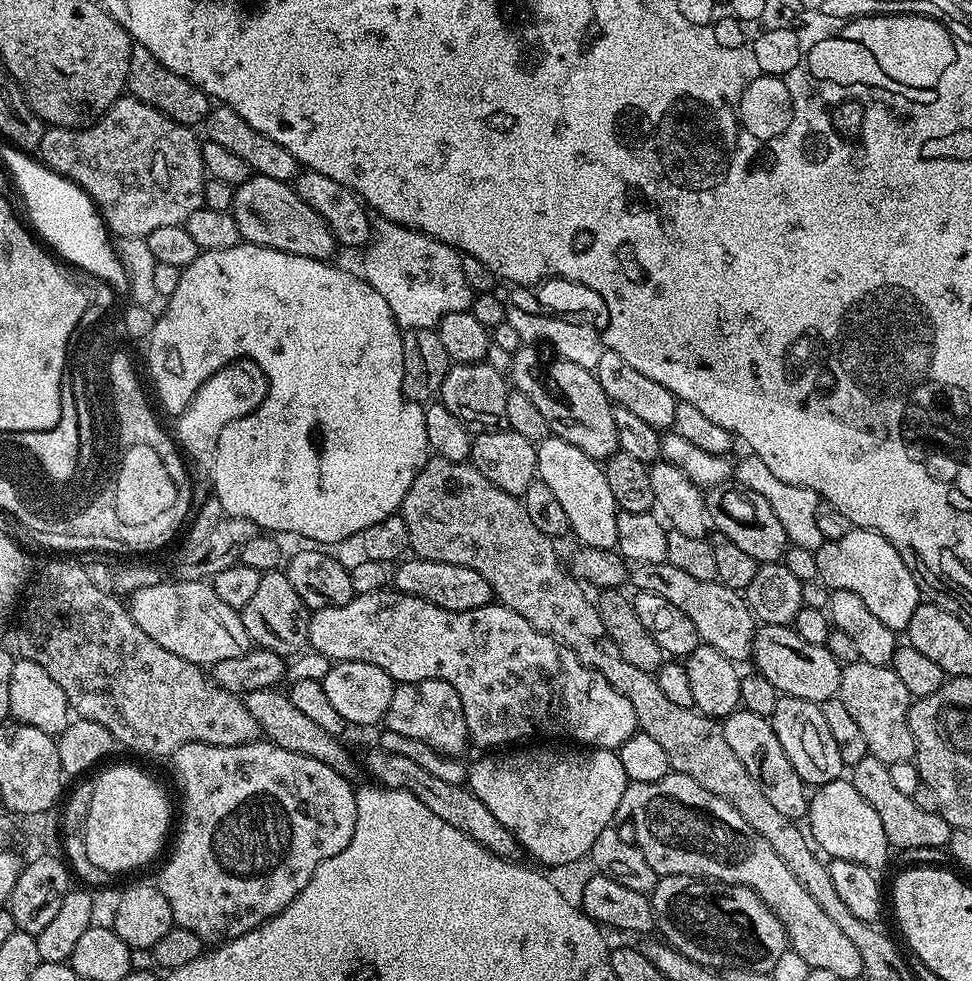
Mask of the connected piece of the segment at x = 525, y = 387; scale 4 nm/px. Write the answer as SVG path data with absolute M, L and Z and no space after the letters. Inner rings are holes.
M521 346L512 353L510 380L515 391L526 394L526 398L538 406L551 435L570 442L570 446L578 446L578 450L582 450L582 454L590 454L590 458L607 461L619 449L618 430L612 412L614 405L606 390L602 390L595 371L559 358L532 368L532 352L531 347Z

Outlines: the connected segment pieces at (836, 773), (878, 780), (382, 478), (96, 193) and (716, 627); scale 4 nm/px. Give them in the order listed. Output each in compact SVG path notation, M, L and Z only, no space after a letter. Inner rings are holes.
M781 695L770 719L774 734L778 734L778 742L782 742L782 750L786 750L786 758L790 758L790 766L798 770L805 785L819 786L831 780L839 780L845 775L846 765L842 762L842 754L838 754L838 746L826 727L826 721L822 719L819 704Z
M867 756L857 764L851 765L850 779L854 790L874 806L878 819L882 821L882 830L886 830L886 838L893 849L896 848L940 848L947 845L950 834L954 831L939 812L918 810L910 796L902 794L890 779L888 765L878 758ZM852 772L852 773L851 773Z
M241 242L230 246L230 250L210 250L209 252L201 251L198 258L194 258L194 262L190 262L190 266L182 269L178 278L178 287L174 289L174 294L167 297L164 313L161 311L156 318L156 325L153 332L146 340L148 345L148 372L152 375L152 384L156 387L156 396L160 399L160 404L166 411L172 414L179 414L187 406L195 391L216 371L222 370L229 364L239 360L251 360L257 364L265 374L268 380L268 393L265 400L256 408L256 411L248 416L238 417L236 420L229 422L224 429L221 430L221 437L218 438L216 461L210 468L212 473L212 484L216 487L214 497L221 503L222 510L226 516L237 516L238 518L246 518L250 522L254 522L257 529L263 530L268 534L281 534L280 532L293 532L296 536L305 536L305 541L315 542L320 546L328 546L324 544L340 544L343 540L359 537L362 530L366 530L366 526L374 526L374 522L382 522L382 518L397 515L401 511L404 499L406 498L406 490L410 490L410 486L414 482L414 478L424 469L425 464L430 459L430 449L428 447L428 439L426 438L426 418L424 417L424 408L421 405L405 400L404 391L402 390L402 374L404 373L404 332L399 324L392 317L390 306L386 306L386 298L382 298L382 294L378 294L378 290L374 290L374 286L370 286L365 282L363 275L347 272L344 268L335 268L335 263L327 260L315 260L314 258L306 258L298 254L286 254L282 250L274 250L266 246L258 246L257 244L249 244Z
M125 94L114 101L99 120L87 125L88 134L78 142L78 187L96 203L100 217L108 225L113 237L147 238L150 230L158 226L178 226L194 214L194 210L204 207L204 159L200 149L202 140L195 136L187 124L179 124L162 114L154 106L135 100Z
M667 560L658 562L642 562L632 564L630 568L630 584L636 592L658 594L658 598L666 598L694 622L694 630L698 630L701 641L714 650L726 654L734 662L747 661L752 654L752 637L756 634L757 621L748 606L748 601L741 593L728 588L719 580L702 582L702 578L693 578L678 566L670 566Z

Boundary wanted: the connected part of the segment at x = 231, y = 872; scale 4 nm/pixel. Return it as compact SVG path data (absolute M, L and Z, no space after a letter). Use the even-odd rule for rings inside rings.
M256 738L238 746L187 744L172 753L170 763L180 783L184 817L176 849L160 872L158 887L170 902L175 927L194 930L209 945L238 938L290 906L314 870L326 858L342 854L354 838L357 789L348 785L349 777L338 774L326 762L318 762L318 758L306 758Z

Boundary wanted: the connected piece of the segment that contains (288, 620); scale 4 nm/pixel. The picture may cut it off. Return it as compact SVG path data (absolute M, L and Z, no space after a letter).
M277 570L263 573L258 582L258 591L251 596L250 602L246 602L244 608L239 609L239 613L242 626L246 626L249 641L257 648L265 648L279 656L293 658L299 656L309 647L308 617L310 610L302 602L302 598L298 598L298 590L294 590L294 586L290 586L287 571Z

